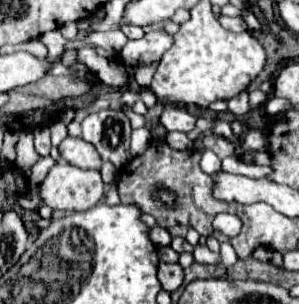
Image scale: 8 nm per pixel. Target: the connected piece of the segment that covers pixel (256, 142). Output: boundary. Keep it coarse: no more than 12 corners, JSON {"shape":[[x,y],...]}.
{"shape":[[249,130],[235,156],[241,158],[245,150],[267,152],[267,138],[263,130]]}

